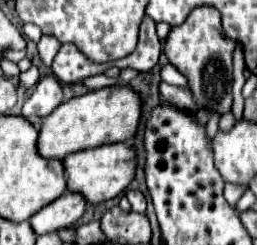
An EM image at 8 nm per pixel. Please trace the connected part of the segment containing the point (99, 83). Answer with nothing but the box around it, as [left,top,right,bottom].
[84,75,119,89]

